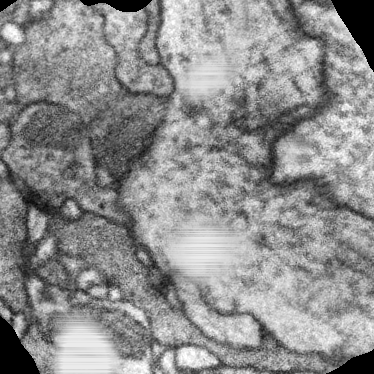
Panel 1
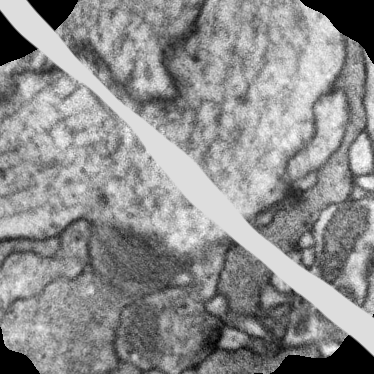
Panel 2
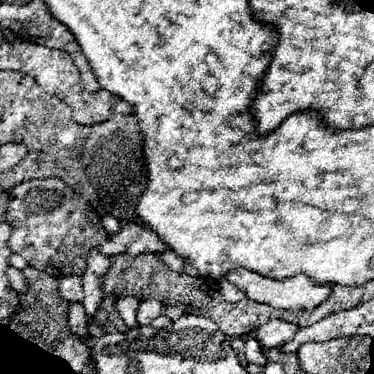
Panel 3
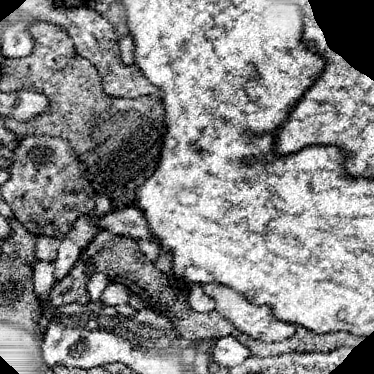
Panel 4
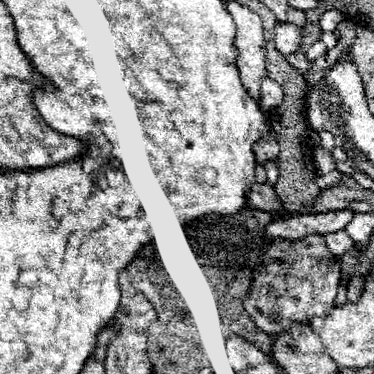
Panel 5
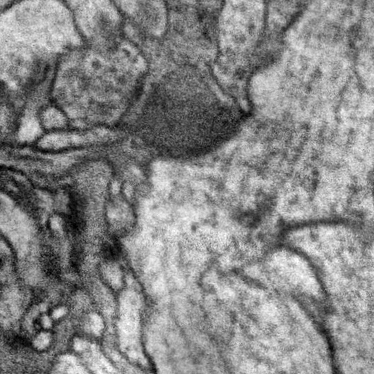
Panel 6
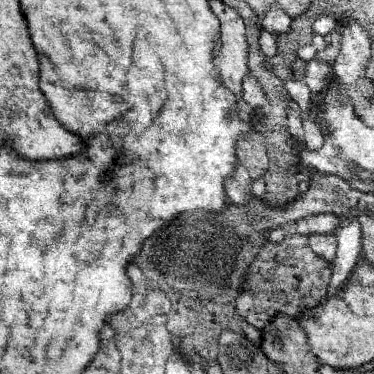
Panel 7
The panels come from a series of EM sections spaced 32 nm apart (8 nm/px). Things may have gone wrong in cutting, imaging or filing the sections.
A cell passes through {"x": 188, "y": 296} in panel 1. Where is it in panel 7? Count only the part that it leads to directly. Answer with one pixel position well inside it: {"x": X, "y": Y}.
{"x": 232, "y": 60}

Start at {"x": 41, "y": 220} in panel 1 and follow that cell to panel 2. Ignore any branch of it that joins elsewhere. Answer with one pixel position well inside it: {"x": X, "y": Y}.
{"x": 231, "y": 339}

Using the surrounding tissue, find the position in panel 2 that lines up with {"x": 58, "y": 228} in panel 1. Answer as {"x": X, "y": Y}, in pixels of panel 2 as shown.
{"x": 235, "y": 317}

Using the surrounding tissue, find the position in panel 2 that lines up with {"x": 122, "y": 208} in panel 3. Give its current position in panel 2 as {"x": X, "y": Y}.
{"x": 174, "y": 264}

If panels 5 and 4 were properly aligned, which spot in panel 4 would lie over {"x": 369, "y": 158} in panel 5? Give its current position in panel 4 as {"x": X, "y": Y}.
{"x": 86, "y": 328}

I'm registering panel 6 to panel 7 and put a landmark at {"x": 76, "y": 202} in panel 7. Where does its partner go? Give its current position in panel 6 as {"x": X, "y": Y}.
{"x": 299, "y": 180}

